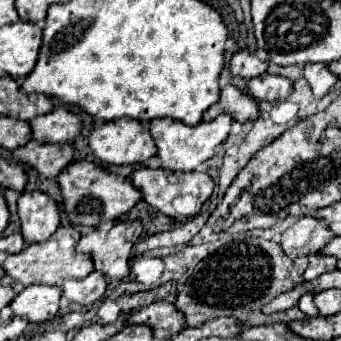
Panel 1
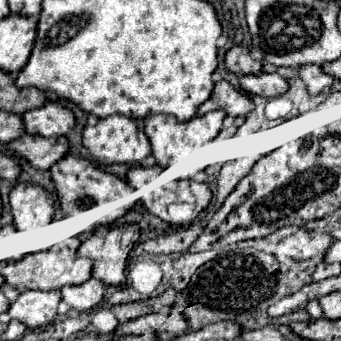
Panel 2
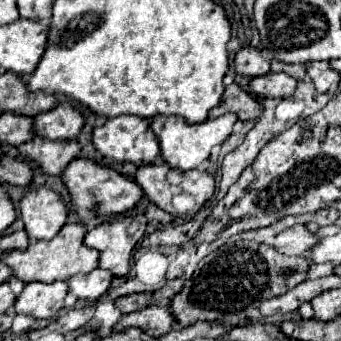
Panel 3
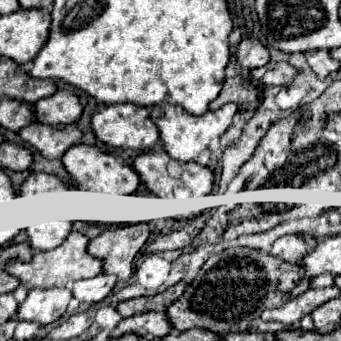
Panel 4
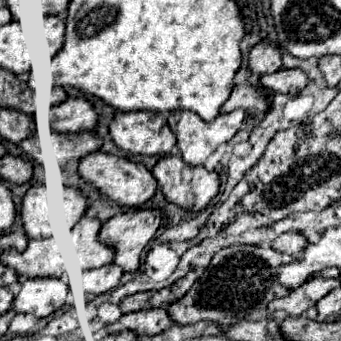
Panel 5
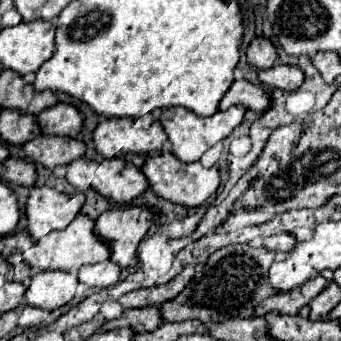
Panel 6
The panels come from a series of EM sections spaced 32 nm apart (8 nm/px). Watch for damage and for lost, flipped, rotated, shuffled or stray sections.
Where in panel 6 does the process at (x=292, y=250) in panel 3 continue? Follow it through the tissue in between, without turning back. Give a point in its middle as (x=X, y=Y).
(x=282, y=242)

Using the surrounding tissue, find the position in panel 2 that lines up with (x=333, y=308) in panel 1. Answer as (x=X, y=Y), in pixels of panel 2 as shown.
(x=340, y=309)

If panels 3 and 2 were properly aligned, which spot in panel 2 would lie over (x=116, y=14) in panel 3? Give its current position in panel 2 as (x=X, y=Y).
(x=109, y=13)

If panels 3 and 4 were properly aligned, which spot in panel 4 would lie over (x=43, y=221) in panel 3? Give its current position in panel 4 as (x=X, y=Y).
(x=45, y=233)

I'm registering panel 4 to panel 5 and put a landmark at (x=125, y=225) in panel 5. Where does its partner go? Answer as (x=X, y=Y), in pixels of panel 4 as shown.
(x=114, y=238)

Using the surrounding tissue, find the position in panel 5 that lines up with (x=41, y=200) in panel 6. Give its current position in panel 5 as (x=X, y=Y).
(x=39, y=197)

